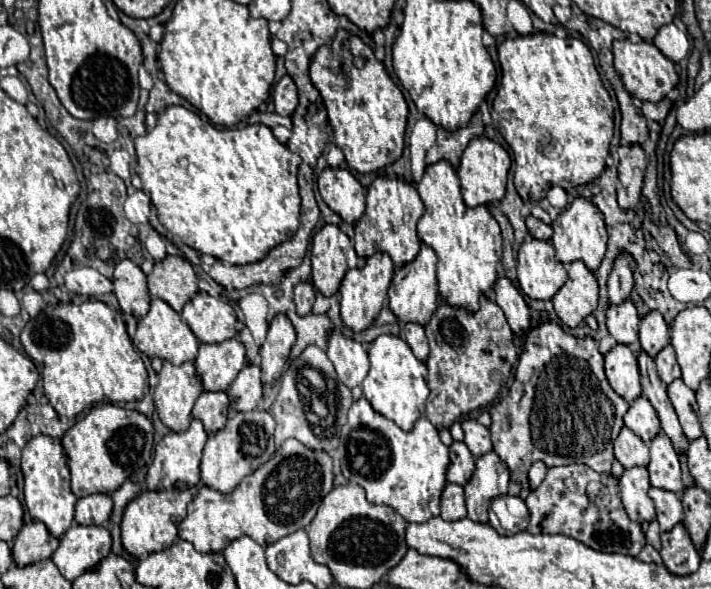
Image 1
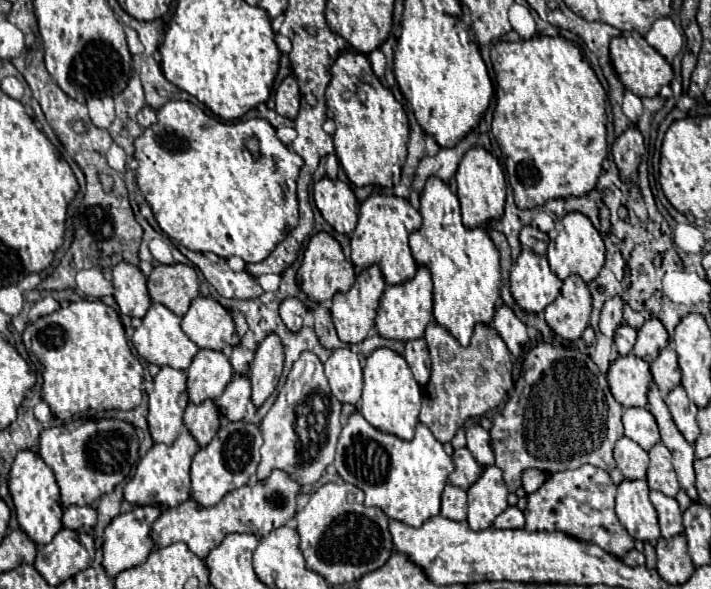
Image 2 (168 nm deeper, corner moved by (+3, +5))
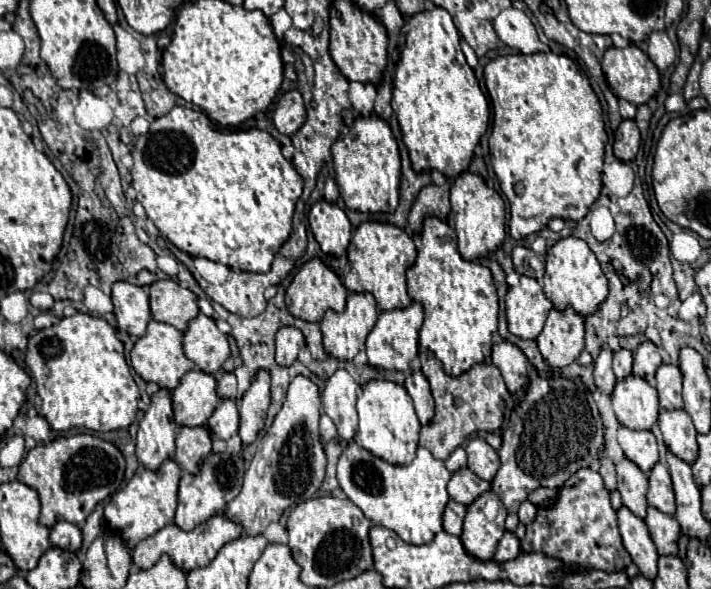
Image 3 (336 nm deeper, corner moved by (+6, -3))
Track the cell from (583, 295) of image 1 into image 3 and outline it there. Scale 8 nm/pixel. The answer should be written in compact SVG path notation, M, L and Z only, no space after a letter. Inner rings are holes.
M571 306L557 310L551 308L545 328L537 336L537 346L543 358L553 368L563 368L577 360L583 350L585 318Z

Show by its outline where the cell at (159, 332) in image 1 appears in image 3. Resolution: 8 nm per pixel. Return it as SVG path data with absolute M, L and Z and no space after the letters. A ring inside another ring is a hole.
M151 320L149 326L147 326L145 336L141 336L141 338L135 342L133 350L131 350L131 366L135 368L135 372L137 372L145 382L157 382L159 386L173 390L173 388L179 384L179 380L183 378L183 374L195 368L195 362L189 360L189 358L183 354L181 340L183 340L183 332L179 332L177 328L173 328L173 326L165 324L165 322Z

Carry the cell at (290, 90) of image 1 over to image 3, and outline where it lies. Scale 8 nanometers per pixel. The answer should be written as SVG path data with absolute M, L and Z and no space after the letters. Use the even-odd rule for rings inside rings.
M289 90L279 98L273 122L277 130L287 136L291 136L305 122L305 106L299 90Z

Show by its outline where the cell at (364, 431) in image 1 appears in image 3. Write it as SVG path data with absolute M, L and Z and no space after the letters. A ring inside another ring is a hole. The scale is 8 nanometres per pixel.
M353 440L341 452L337 462L337 480L347 498L361 508L373 524L395 530L409 544L427 544L439 530L443 530L441 516L449 502L449 478L451 474L445 468L445 462L433 458L433 454L421 446L417 448L417 456L411 464L393 466Z

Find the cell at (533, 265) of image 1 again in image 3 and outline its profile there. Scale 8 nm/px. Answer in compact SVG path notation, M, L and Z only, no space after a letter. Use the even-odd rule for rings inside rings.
M521 276L519 286L509 288L505 296L509 332L521 338L535 340L543 330L545 318L553 308L541 284L531 276Z

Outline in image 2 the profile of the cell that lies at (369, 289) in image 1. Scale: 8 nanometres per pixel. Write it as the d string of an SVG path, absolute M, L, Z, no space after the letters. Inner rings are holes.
M370 266L356 276L356 284L348 292L334 296L330 314L332 314L332 322L336 326L338 338L342 342L358 344L368 336L370 328L374 326L374 318L376 318L376 310L378 310L378 302L382 298L382 292L384 292L384 276L378 270L378 266Z

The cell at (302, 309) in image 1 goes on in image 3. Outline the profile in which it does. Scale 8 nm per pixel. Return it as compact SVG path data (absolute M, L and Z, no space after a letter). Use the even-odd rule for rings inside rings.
M281 326L277 330L277 362L283 366L289 366L295 358L299 348L305 344L305 338L299 328L295 326Z

